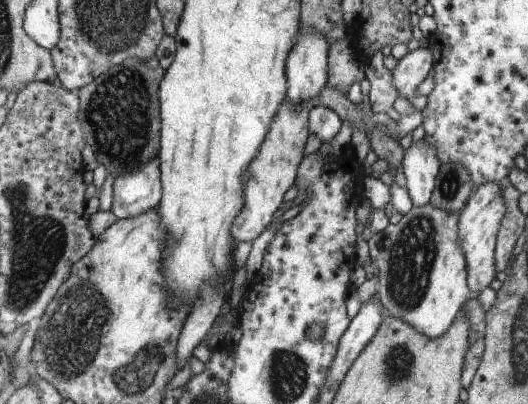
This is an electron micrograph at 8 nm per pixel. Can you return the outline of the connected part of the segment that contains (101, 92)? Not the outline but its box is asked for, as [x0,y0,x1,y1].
[77,56,165,178]

